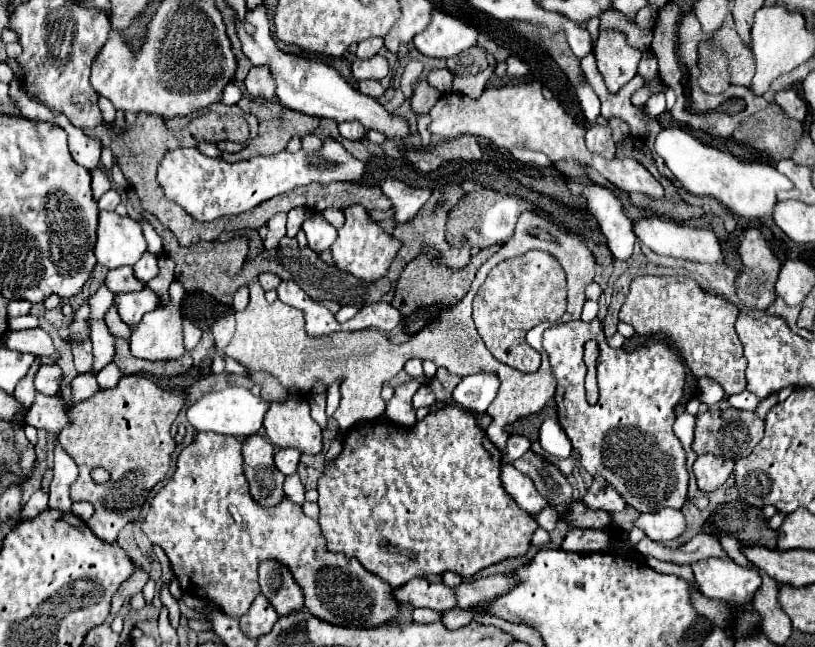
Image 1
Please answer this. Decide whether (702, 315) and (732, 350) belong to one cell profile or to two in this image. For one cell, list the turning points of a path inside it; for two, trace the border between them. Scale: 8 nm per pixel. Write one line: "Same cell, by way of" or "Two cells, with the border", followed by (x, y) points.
Same cell, by way of (717, 335)

